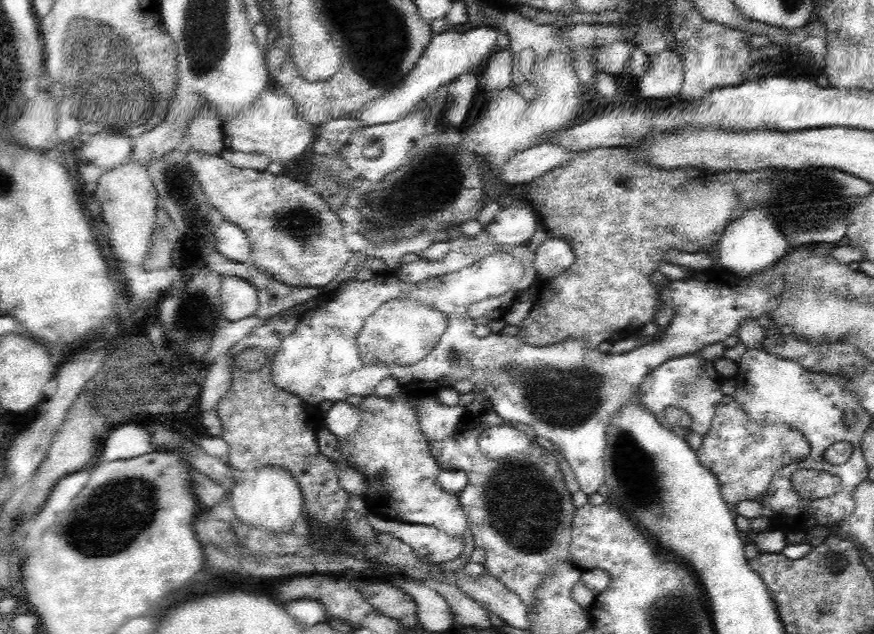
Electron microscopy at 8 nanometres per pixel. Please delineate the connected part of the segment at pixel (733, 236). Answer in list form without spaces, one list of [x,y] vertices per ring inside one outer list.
[[[750,208],[728,224],[728,228],[724,230],[722,240],[718,244],[718,250],[720,250],[718,266],[730,270],[732,274],[736,274],[740,278],[746,278],[750,274],[766,270],[776,260],[780,260],[788,252],[788,244],[786,244],[784,234],[778,230],[774,218],[770,214],[766,214],[766,210]]]

